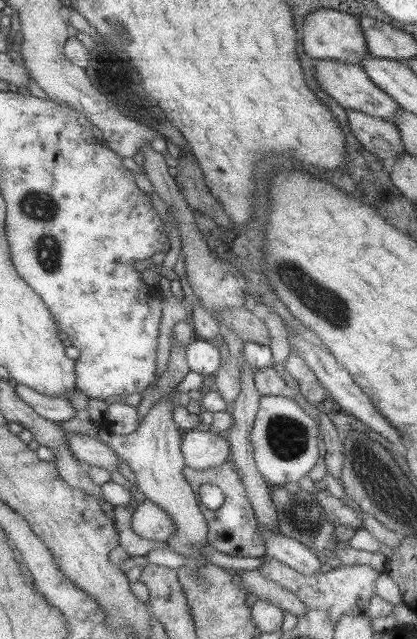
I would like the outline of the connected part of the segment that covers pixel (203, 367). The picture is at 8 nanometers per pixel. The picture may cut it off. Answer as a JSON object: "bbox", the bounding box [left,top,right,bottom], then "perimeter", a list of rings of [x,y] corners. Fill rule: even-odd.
{"bbox":[185,338,220,375],"perimeter":[[[197,338],[185,347],[185,360],[190,371],[204,375],[214,374],[218,369],[220,358],[215,342]]]}

